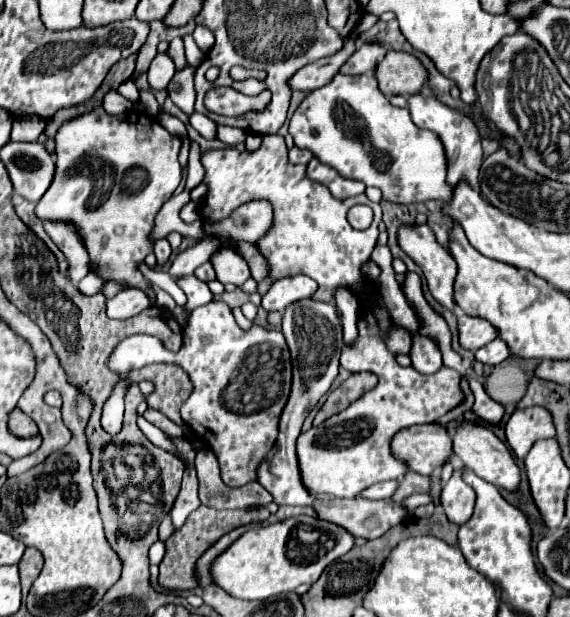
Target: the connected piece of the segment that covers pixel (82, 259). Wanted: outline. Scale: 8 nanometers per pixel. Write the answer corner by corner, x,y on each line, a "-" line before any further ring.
48,221
48,225
44,225
48,237
58,245
58,249
64,253
66,261
68,261
68,277
72,283
78,283
88,271
90,271
90,261
88,261
88,253
84,243
80,241
80,235
76,231
76,227
72,227
70,223
62,223
62,221

